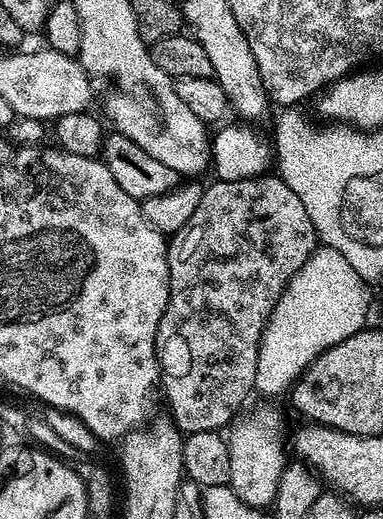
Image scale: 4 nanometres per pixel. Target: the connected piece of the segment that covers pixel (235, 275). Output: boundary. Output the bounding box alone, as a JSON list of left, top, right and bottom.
[154,175,320,435]

